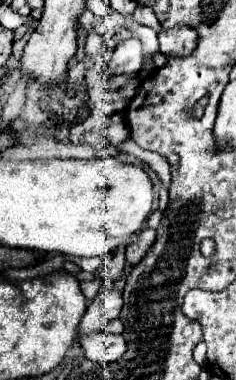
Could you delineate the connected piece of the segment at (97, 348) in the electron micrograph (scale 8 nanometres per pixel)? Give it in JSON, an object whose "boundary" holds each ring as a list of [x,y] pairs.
{"boundary":[[[106,331],[82,335],[78,341],[80,341],[80,347],[82,347],[86,359],[90,359],[94,363],[116,361],[124,355],[124,349],[126,349],[122,335],[114,335],[114,333],[106,333]]]}

